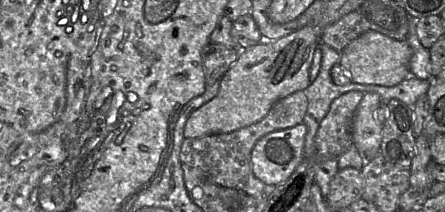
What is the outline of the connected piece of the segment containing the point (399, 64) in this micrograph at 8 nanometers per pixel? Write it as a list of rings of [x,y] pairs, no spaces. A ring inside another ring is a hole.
[[[367,31],[351,41],[340,53],[340,64],[353,83],[393,87],[410,76],[412,49],[406,41],[397,41],[376,31]]]

